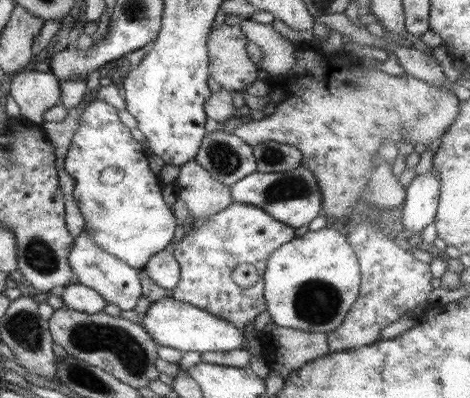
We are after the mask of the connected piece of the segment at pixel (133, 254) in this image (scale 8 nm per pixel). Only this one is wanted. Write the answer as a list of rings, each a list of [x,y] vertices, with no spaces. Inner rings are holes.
[[[94,98],[81,112],[64,168],[75,182],[72,193],[91,241],[132,269],[141,271],[152,255],[164,250],[175,233],[175,219],[162,199],[162,184],[150,171],[143,147],[117,118],[117,110]]]

